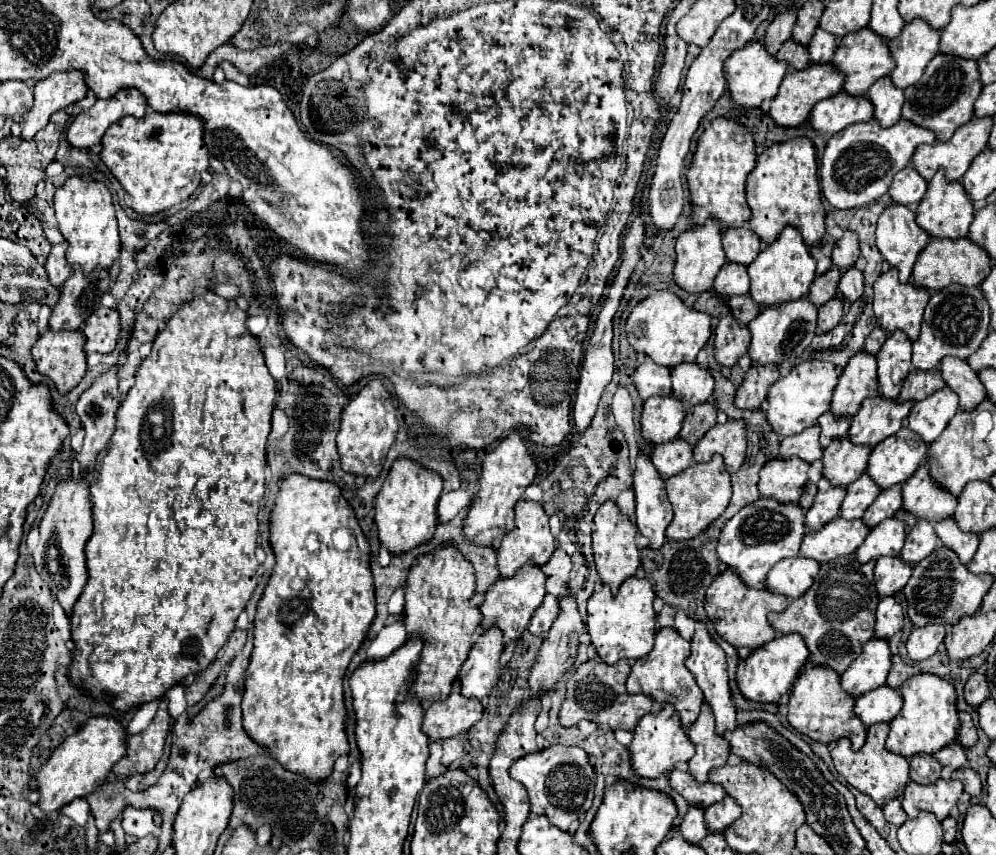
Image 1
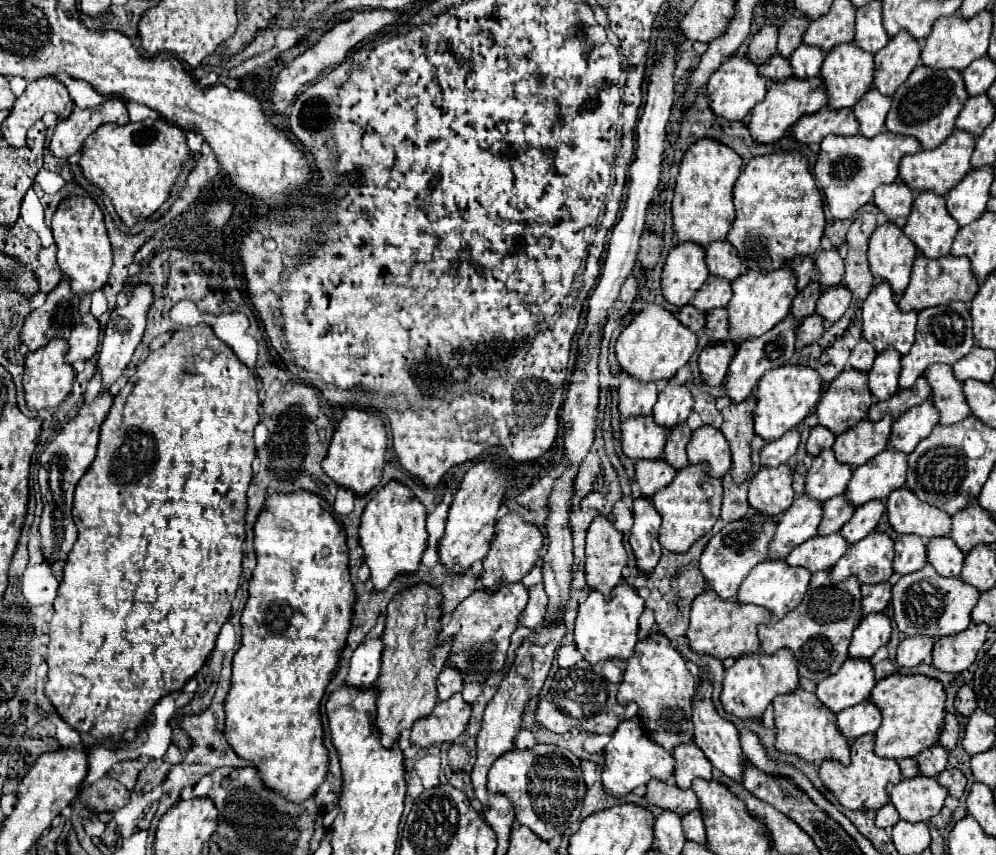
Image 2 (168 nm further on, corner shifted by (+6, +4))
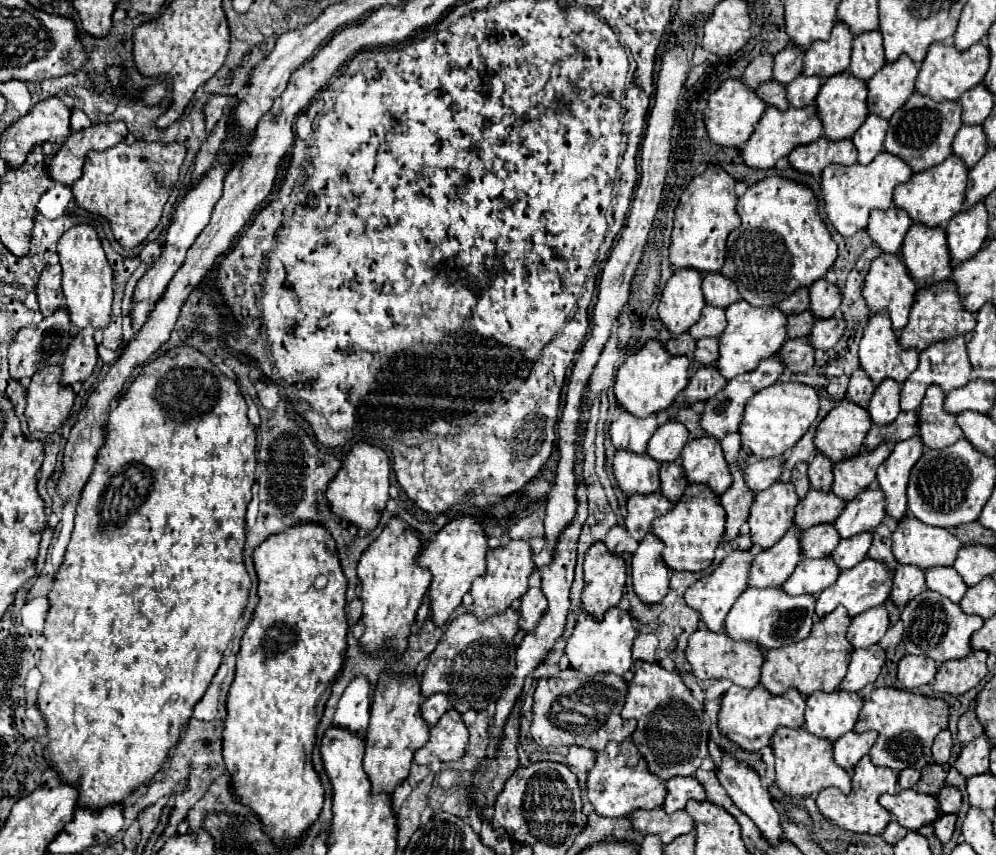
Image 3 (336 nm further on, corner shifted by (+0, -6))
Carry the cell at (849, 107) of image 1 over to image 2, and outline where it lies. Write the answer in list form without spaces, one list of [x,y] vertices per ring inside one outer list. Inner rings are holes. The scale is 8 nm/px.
[[[824,107],[808,117],[800,117],[794,125],[794,137],[806,145],[820,143],[826,135],[856,135],[858,121],[852,109],[832,109]]]

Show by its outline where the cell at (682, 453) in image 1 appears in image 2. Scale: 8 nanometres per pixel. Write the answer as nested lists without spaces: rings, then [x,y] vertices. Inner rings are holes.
[[[664,459],[658,461],[636,461],[636,481],[644,497],[652,497],[658,489],[666,487],[674,479],[676,471]]]

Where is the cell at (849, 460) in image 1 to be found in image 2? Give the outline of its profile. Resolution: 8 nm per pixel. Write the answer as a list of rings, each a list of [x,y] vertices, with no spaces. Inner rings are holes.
[[[824,449],[820,457],[812,459],[812,467],[806,477],[806,495],[818,501],[826,501],[844,493],[852,477],[852,467],[836,461],[832,449]]]

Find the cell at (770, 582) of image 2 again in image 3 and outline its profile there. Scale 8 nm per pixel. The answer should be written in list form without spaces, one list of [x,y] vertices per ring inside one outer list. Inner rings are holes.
[[[746,589],[726,615],[724,631],[734,641],[754,643],[764,655],[772,649],[792,645],[810,635],[814,625],[814,605],[816,599],[812,595],[790,597],[782,589]]]

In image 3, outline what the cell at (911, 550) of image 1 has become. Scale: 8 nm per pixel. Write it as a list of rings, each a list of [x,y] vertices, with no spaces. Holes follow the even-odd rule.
[[[900,565],[894,575],[890,599],[902,611],[910,599],[914,599],[924,589],[924,573],[914,565]]]

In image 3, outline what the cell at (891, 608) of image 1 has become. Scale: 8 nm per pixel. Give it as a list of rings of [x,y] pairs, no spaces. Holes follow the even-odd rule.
[[[872,645],[870,649],[856,649],[852,653],[848,673],[838,689],[860,693],[868,683],[876,681],[884,661],[886,661],[886,653],[880,649],[880,645]]]

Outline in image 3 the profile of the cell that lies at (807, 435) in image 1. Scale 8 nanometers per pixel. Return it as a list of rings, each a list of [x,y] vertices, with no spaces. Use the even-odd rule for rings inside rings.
[[[762,459],[744,469],[744,481],[748,483],[748,489],[752,493],[758,493],[768,489],[772,483],[776,483],[780,473],[782,473],[782,461]]]

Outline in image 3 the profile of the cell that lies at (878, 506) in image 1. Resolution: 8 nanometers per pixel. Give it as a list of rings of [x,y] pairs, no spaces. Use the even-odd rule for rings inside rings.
[[[862,533],[862,535],[856,535],[854,539],[842,539],[838,547],[830,553],[830,557],[834,559],[834,563],[838,563],[840,571],[846,571],[866,557],[866,551],[870,549],[870,545],[872,545],[872,535]]]

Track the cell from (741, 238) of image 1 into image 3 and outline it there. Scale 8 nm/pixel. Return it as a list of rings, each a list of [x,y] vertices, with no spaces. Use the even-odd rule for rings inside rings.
[[[720,273],[706,275],[706,279],[702,279],[702,293],[708,305],[720,307],[720,309],[726,309],[740,299],[734,281],[722,277]]]

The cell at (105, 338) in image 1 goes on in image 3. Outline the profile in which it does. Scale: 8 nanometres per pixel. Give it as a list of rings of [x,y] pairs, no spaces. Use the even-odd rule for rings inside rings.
[[[86,327],[82,329],[70,347],[66,349],[66,359],[62,363],[62,385],[72,385],[76,381],[84,383],[94,367],[96,367],[98,355],[96,355],[96,343],[94,343],[94,329]]]

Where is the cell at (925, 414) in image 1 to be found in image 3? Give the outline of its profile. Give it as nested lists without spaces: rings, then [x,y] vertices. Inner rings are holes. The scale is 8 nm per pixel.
[[[920,437],[900,441],[892,449],[890,457],[878,467],[876,479],[886,499],[884,511],[886,511],[886,517],[892,517],[896,523],[900,523],[908,511],[908,501],[906,501],[908,477],[914,463],[922,455],[922,449],[924,445]]]

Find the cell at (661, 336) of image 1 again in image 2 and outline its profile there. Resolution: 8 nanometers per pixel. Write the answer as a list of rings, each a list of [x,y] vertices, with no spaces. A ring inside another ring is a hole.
[[[650,303],[642,311],[634,315],[628,327],[620,333],[616,341],[616,359],[620,367],[636,379],[642,381],[658,381],[672,379],[676,371],[688,363],[692,353],[698,347],[698,337],[686,325],[680,325],[676,317],[666,311],[662,305]]]

